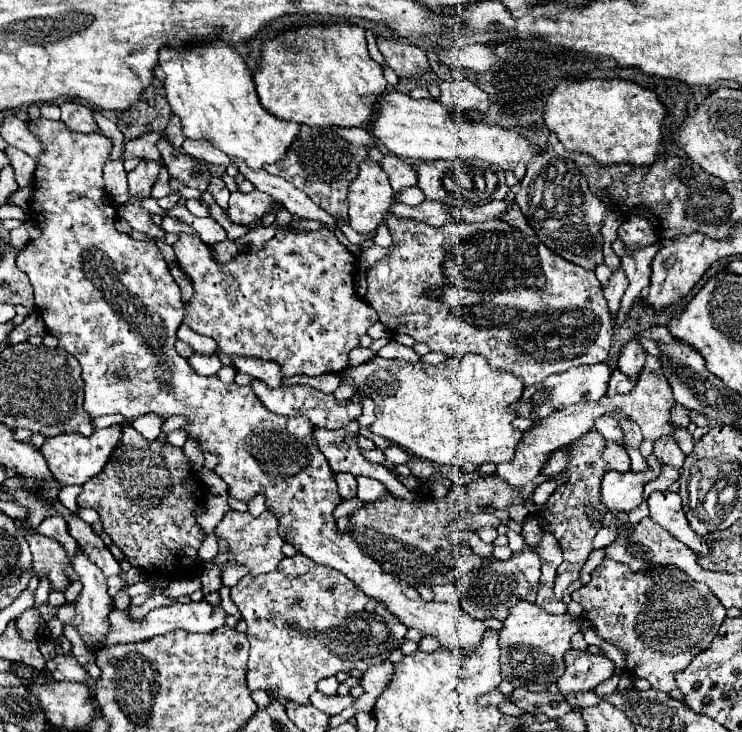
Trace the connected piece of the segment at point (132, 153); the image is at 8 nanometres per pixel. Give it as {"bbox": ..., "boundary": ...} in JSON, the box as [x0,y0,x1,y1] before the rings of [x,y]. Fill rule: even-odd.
{"bbox":[125,133,161,161],"boundary":[[[145,133],[137,139],[129,139],[125,143],[125,159],[141,159],[141,161],[159,161],[159,151],[155,141],[161,139],[161,133]]]}

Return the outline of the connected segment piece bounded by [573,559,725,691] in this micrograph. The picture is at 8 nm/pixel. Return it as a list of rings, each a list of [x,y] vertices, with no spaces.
[[[607,559],[591,573],[591,581],[573,593],[573,601],[585,607],[585,619],[597,631],[597,635],[625,653],[629,673],[647,679],[657,691],[671,691],[677,687],[675,673],[683,671],[697,651],[709,647],[717,627],[725,619],[725,607],[717,603],[717,597],[709,591],[709,587],[693,583],[693,579],[689,579],[689,575],[683,571],[673,567],[653,567],[649,573],[661,577],[637,577],[627,567],[623,567],[623,563]]]

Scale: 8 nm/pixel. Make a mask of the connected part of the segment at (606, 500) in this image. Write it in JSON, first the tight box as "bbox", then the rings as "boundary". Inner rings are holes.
{"bbox":[601,453,663,509],"boundary":[[[651,453],[646,458],[648,465],[655,465],[655,469],[649,467],[645,473],[619,473],[619,471],[607,471],[601,479],[601,503],[613,505],[613,509],[635,509],[635,505],[641,503],[643,490],[647,483],[656,479],[662,471],[663,465]],[[653,457],[653,463],[647,459]]]}

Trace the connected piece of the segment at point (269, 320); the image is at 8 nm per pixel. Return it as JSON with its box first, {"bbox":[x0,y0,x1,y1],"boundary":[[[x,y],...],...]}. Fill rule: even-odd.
{"bbox":[173,227,379,377],"boundary":[[[321,227],[317,231],[289,231],[289,229],[279,229],[275,233],[275,237],[265,245],[263,251],[257,251],[257,253],[247,253],[247,255],[237,255],[233,257],[231,261],[227,263],[217,263],[211,255],[211,247],[205,245],[197,233],[179,233],[179,241],[173,245],[173,251],[175,251],[175,257],[177,257],[177,263],[179,267],[191,277],[191,283],[193,283],[193,297],[189,303],[185,303],[185,319],[183,323],[189,325],[195,333],[199,335],[207,335],[207,337],[213,337],[219,345],[219,349],[229,355],[229,357],[255,357],[255,359],[265,359],[265,361],[275,361],[283,367],[283,375],[285,377],[291,377],[291,375],[323,375],[323,373],[339,373],[343,371],[347,365],[349,365],[349,351],[359,347],[359,337],[367,335],[369,327],[375,325],[379,321],[377,313],[373,311],[373,307],[369,307],[363,299],[357,297],[355,293],[355,287],[353,287],[353,279],[355,279],[355,273],[357,273],[357,257],[353,253],[347,251],[345,245],[341,245],[337,241],[337,237]],[[255,265],[255,269],[259,271],[257,275],[253,275],[255,269],[251,269]]]}

